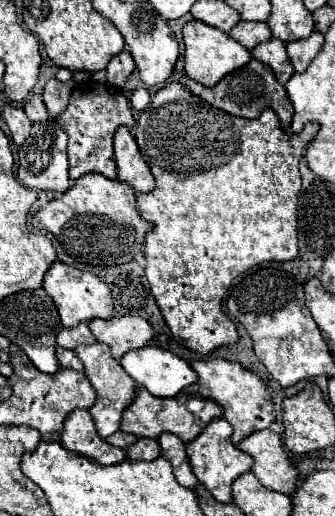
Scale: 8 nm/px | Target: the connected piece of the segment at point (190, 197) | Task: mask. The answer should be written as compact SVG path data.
M167 83L165 87L161 87L149 107L139 115L139 121L137 121L137 131L135 131L135 139L137 139L137 145L139 145L139 151L145 159L145 163L149 165L153 177L155 177L155 189L149 191L147 195L141 193L137 195L137 205L139 205L139 211L141 215L153 223L153 229L145 235L145 259L147 259L147 267L145 267L145 273L147 273L147 281L149 281L149 287L151 287L151 293L155 295L155 301L165 317L165 323L169 325L173 337L179 337L187 349L191 351L197 351L201 355L221 347L221 345L229 345L229 343L235 343L239 339L237 335L237 329L233 325L233 321L223 313L223 297L229 289L229 283L237 277L242 275L259 263L265 263L267 261L289 261L289 259L295 259L298 255L298 237L297 237L297 222L298 222L298 195L299 189L301 189L301 175L299 175L299 161L305 153L305 147L309 145L309 141L315 137L315 131L317 131L317 125L315 123L309 123L303 127L301 133L287 133L281 129L279 125L279 117L275 115L273 109L265 109L257 119L243 119L243 117L233 117L225 111L219 111L215 107L211 107L209 103L201 101L199 97L191 95L181 83Z

